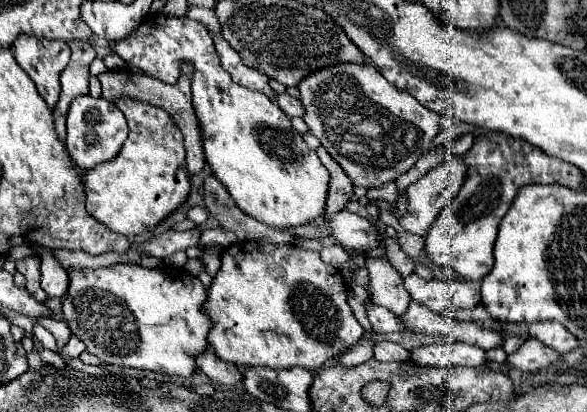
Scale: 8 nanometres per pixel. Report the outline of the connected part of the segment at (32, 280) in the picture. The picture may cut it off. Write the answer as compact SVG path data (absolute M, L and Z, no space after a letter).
M27 257L23 261L17 261L17 271L25 275L27 279L27 291L37 299L37 301L45 301L47 293L39 287L41 281L41 273L39 273L39 265L41 261L37 257Z

